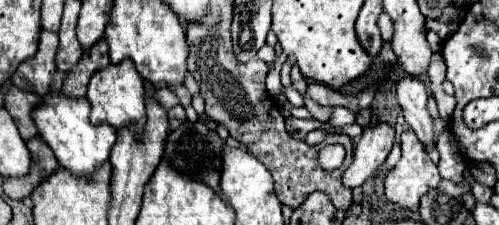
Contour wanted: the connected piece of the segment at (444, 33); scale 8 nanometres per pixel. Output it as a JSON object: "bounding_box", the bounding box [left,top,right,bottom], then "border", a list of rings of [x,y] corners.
{"bounding_box":[425,18,458,41],"border":[[[426,18],[425,25],[429,30],[434,31],[443,41],[458,29],[456,22],[438,24],[436,20],[430,18]]]}

